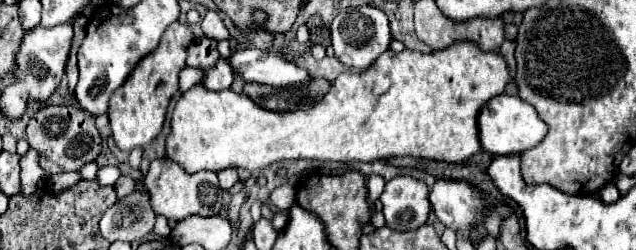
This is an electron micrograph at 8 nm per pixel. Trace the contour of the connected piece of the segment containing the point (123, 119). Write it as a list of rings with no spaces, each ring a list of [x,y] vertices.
[[[172,22],[162,34],[158,48],[146,54],[128,74],[126,82],[110,96],[110,128],[120,150],[134,150],[138,146],[146,148],[160,134],[170,98],[178,90],[178,74],[186,64],[186,48],[190,40],[190,28],[182,22]]]

